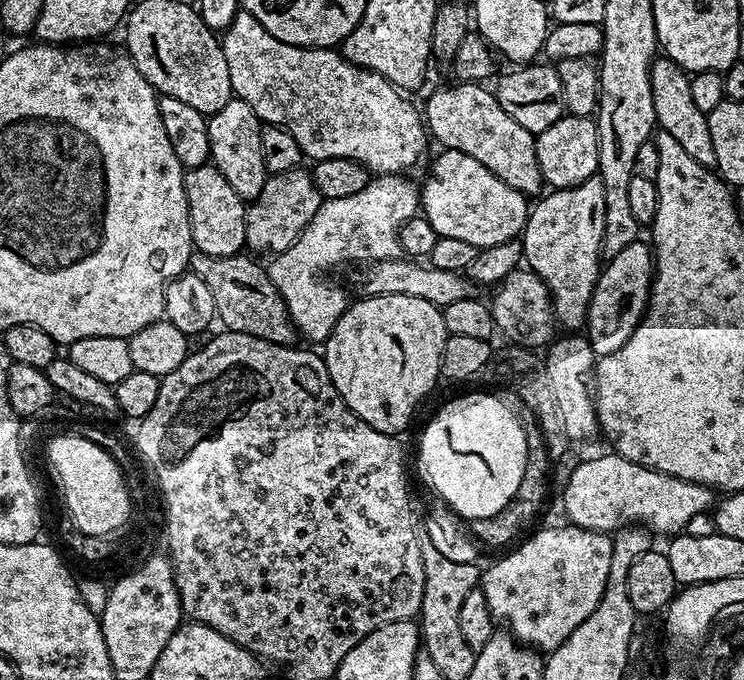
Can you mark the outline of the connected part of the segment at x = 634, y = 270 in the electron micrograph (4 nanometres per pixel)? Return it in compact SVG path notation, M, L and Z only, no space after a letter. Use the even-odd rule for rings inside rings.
M636 239L618 250L601 267L600 276L594 286L594 294L588 303L586 337L597 357L609 356L620 349L634 334L648 307L648 292L652 289L654 252L643 239ZM609 263L609 264L608 264Z

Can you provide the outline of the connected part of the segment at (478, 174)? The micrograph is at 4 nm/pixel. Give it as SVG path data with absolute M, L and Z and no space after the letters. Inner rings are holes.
M449 148L439 154L441 156L429 166L424 184L419 185L422 215L428 219L430 226L434 226L437 237L458 238L462 242L470 242L470 246L478 250L517 239L523 233L530 211L530 204L525 196L506 186L502 178L482 166L482 162L470 158L470 154L462 154L457 148Z

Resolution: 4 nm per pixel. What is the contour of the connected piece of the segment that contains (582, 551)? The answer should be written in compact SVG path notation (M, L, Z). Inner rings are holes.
M563 527L534 533L521 548L513 547L509 556L482 572L482 587L493 617L501 625L508 624L504 625L507 631L533 650L562 646L594 612L610 573L613 537L609 533Z

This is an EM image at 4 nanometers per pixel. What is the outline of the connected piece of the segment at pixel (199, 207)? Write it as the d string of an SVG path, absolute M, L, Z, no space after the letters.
M207 163L185 171L184 189L193 249L214 258L241 255L246 248L246 201L234 194L230 182L226 182L226 178L222 178L222 174L218 174L211 163Z

